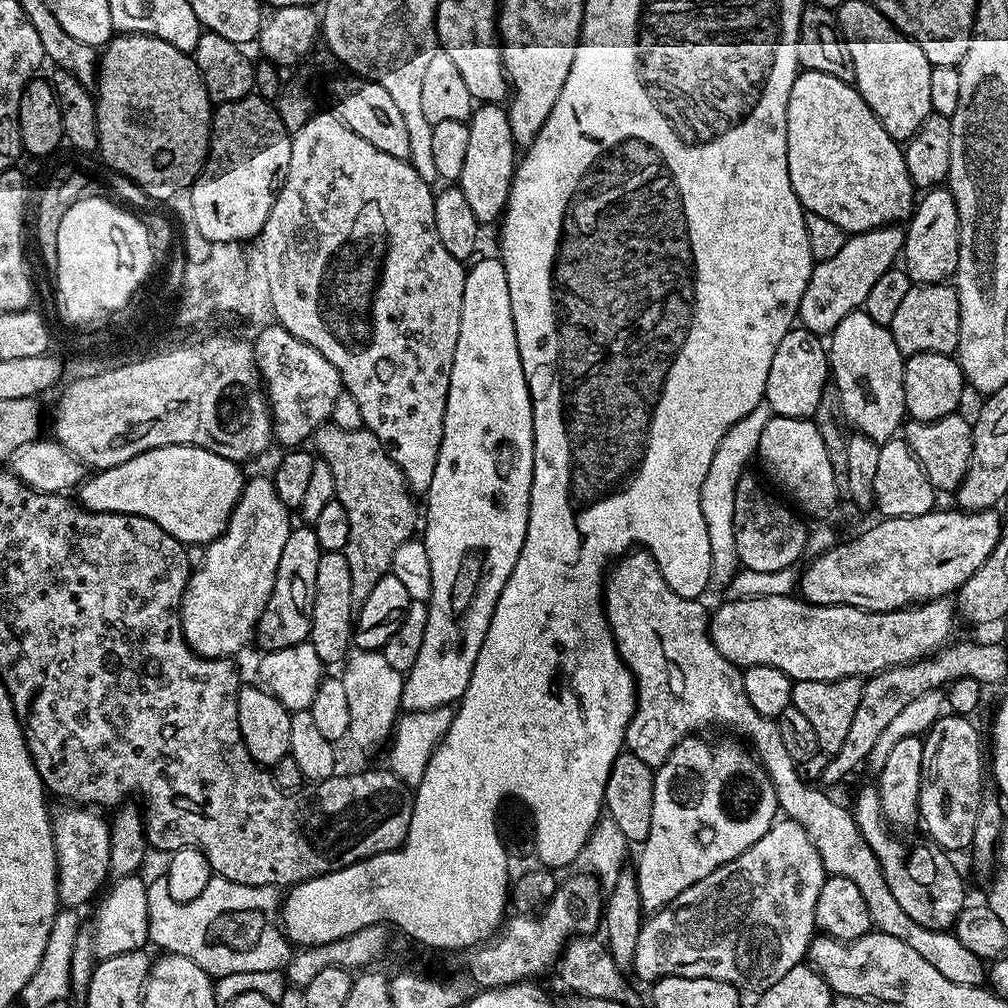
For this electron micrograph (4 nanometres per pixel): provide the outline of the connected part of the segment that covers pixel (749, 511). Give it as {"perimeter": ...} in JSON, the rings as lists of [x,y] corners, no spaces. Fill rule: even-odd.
{"perimeter":[[[751,474],[740,477],[734,490],[734,542],[738,544],[738,558],[744,568],[759,572],[777,572],[793,567],[797,563],[795,560],[800,555],[805,555],[810,535],[809,525],[804,525],[799,520],[801,517],[777,496],[771,496],[760,485],[758,477]]]}

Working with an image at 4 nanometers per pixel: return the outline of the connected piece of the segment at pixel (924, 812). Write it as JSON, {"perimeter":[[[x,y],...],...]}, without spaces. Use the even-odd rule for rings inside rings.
{"perimeter":[[[942,714],[928,727],[923,737],[921,782],[920,782],[920,809],[919,823],[924,823],[928,831],[927,839],[931,843],[943,848],[949,854],[957,854],[971,849],[974,838],[974,826],[978,826],[978,810],[980,801],[985,799],[984,774],[986,778],[986,744],[980,741],[980,732],[972,725],[973,721],[966,716]]]}

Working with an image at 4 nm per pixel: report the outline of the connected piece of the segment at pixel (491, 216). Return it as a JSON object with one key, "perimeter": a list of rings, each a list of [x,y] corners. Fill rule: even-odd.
{"perimeter":[[[485,104],[473,107],[472,116],[466,122],[470,130],[470,142],[466,145],[466,162],[458,187],[466,196],[473,216],[480,226],[495,225],[504,215],[508,195],[512,189],[512,178],[516,175],[518,151],[512,137],[512,120],[500,104]]]}

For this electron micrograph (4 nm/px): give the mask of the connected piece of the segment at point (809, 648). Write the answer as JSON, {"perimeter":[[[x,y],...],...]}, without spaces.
{"perimeter":[[[795,595],[759,596],[745,600],[728,600],[710,616],[714,646],[731,664],[743,670],[750,666],[774,666],[793,682],[797,680],[837,680],[858,676],[867,678],[887,668],[914,663],[931,657],[953,639],[952,627],[958,612],[948,598],[925,600],[915,606],[895,608],[892,612],[868,612],[845,604],[810,604]]]}

